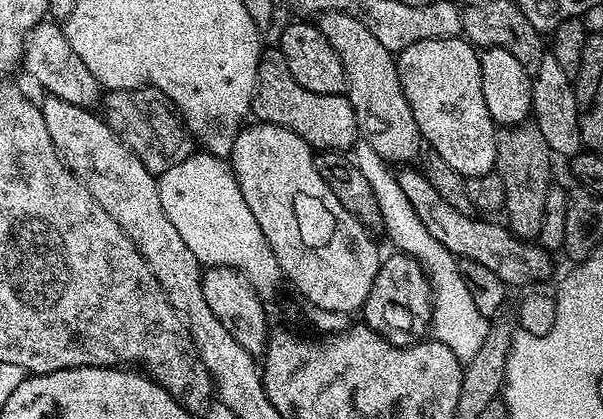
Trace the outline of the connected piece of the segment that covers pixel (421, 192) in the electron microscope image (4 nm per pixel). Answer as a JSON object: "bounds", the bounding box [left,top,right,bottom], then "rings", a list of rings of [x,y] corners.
{"bounds":[397,168,554,287],"rings":[[[402,168],[397,171],[398,183],[404,191],[404,196],[408,196],[408,204],[412,204],[412,208],[416,208],[416,216],[420,216],[420,224],[424,224],[424,228],[428,228],[428,232],[432,232],[432,236],[436,236],[436,240],[440,240],[440,244],[444,244],[444,248],[448,248],[448,252],[454,255],[458,260],[476,260],[480,264],[484,264],[484,268],[496,272],[496,276],[500,276],[500,280],[506,282],[507,287],[514,286],[530,286],[533,282],[546,282],[554,274],[554,262],[551,251],[539,245],[537,241],[527,240],[525,238],[517,238],[515,234],[510,232],[509,226],[498,222],[485,222],[485,217],[475,216],[474,214],[461,214],[456,212],[456,208],[452,208],[452,204],[448,204],[440,197],[440,192],[436,192],[436,188],[432,188],[432,184],[428,184],[425,173],[421,169],[406,170],[410,168]]]}

